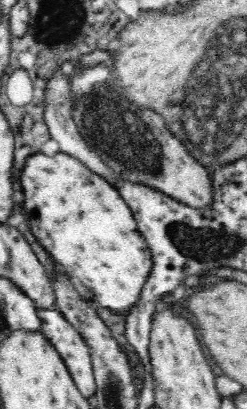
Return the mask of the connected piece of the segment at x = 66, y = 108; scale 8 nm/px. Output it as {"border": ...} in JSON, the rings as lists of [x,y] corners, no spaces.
{"border":[[[58,70],[52,78],[49,78],[45,89],[45,123],[49,129],[51,139],[58,142],[59,150],[70,156],[76,157],[82,164],[85,164],[92,172],[104,177],[112,186],[116,184],[116,180],[121,178],[118,173],[114,172],[108,164],[106,164],[99,156],[87,146],[84,138],[81,137],[80,132],[76,128],[75,120],[72,116],[72,101],[71,101],[71,78],[66,77],[62,71]]]}

